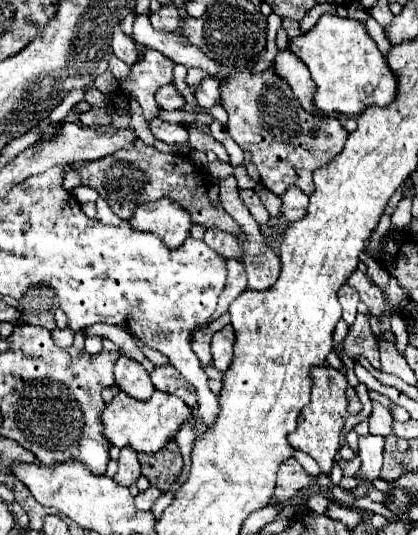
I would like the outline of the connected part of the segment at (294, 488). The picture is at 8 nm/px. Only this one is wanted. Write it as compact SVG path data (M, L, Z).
M288 458L280 464L280 470L278 470L278 484L276 484L276 490L274 490L274 496L272 496L272 504L274 506L286 506L288 500L305 486L315 485L316 482L312 475L306 474L304 468L294 460L294 458Z

